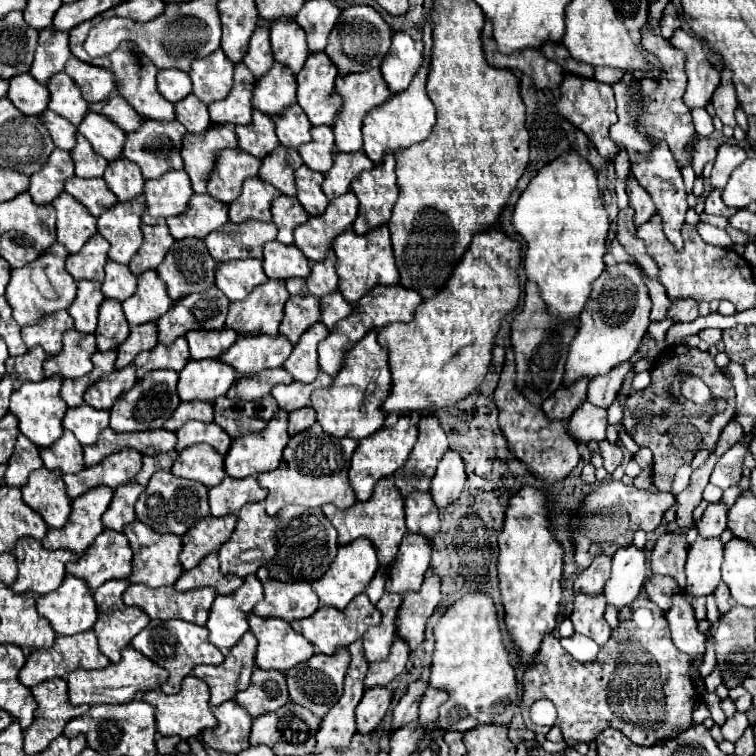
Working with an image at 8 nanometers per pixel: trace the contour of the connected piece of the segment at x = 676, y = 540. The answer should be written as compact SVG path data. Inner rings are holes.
M665 532L659 536L655 548L651 550L651 572L673 576L679 586L685 584L685 560L687 560L687 544L683 534Z

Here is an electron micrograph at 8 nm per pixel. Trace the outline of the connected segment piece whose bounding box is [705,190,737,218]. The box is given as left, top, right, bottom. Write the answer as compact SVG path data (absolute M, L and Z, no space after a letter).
M713 190L707 200L705 200L705 214L715 214L715 216L733 216L737 210L725 206L725 202L721 200L721 190Z

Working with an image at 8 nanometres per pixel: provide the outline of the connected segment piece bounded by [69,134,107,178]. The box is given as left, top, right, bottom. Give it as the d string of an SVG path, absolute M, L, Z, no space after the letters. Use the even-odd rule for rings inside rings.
M77 134L77 146L69 154L75 162L77 176L81 176L81 178L103 176L103 172L107 168L107 160L103 160L103 156L99 156L81 134Z

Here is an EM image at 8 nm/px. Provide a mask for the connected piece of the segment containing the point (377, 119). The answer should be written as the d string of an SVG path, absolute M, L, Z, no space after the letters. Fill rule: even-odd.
M423 20L423 62L417 70L417 74L413 76L413 82L409 84L409 88L405 92L393 94L387 104L375 106L371 112L367 112L367 116L363 118L363 150L365 154L379 164L383 160L383 154L387 150L397 150L397 148L405 148L411 144L417 144L421 140L425 140L431 132L431 128L435 126L435 106L429 100L427 92L425 92L425 80L427 80L427 72L429 72L429 64L431 64L431 22Z

